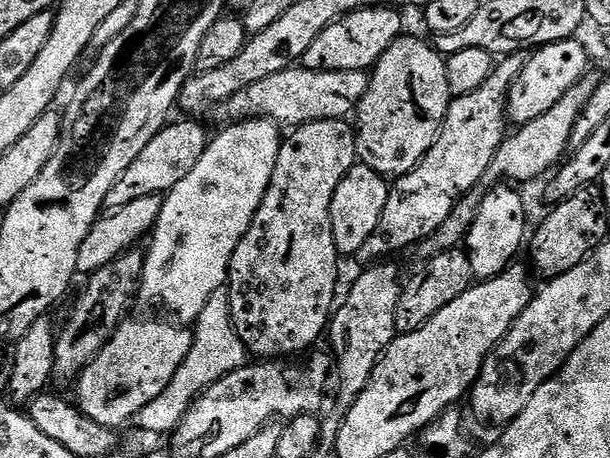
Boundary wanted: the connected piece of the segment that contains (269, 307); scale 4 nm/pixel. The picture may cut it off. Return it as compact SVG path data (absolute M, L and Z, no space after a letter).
M346 121L307 122L303 126L294 127L288 134L291 135L289 135L288 138L286 135L286 137L282 139L279 147L277 164L273 168L273 180L265 192L265 200L261 200L261 208L257 208L257 212L249 224L249 232L245 232L241 244L237 244L237 252L233 252L231 272L229 275L231 322L235 326L237 336L243 342L243 347L247 349L248 355L254 356L259 360L291 360L294 359L294 354L304 353L303 355L306 355L308 351L312 349L310 346L313 345L322 334L324 337L324 335L328 333L331 316L337 306L335 285L339 282L339 261L341 261L339 249L333 240L333 224L331 223L333 192L337 192L337 184L341 184L341 180L345 180L347 173L357 164L355 132L354 129L349 128Z

